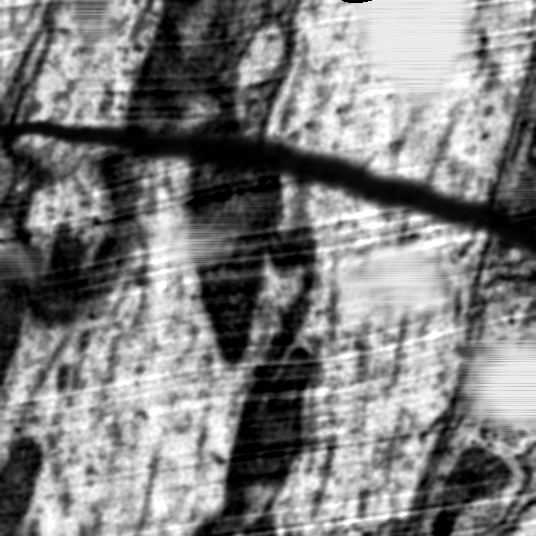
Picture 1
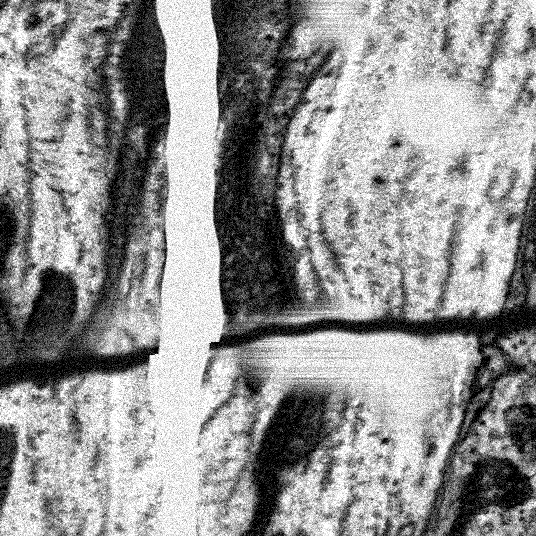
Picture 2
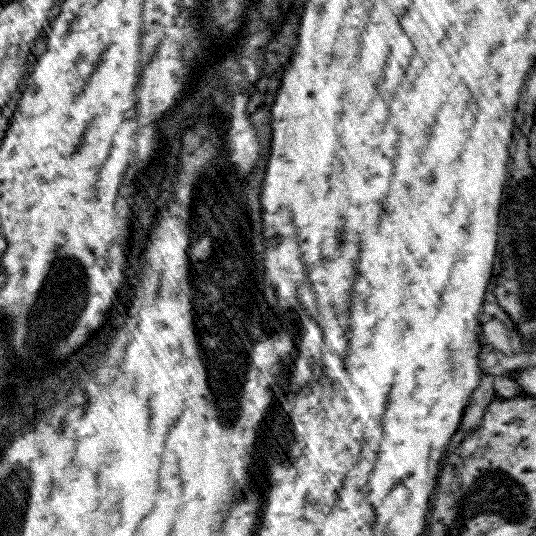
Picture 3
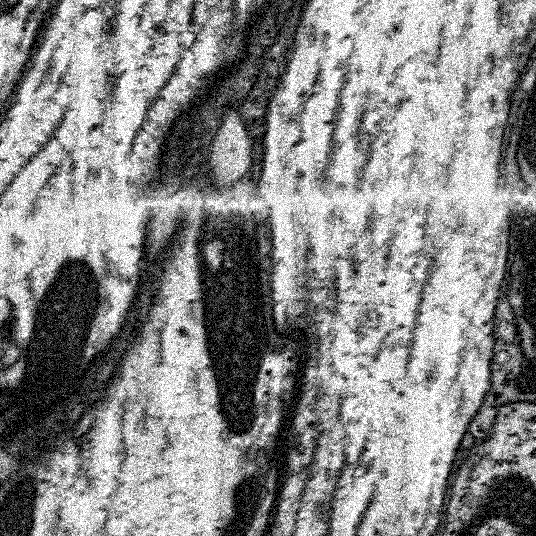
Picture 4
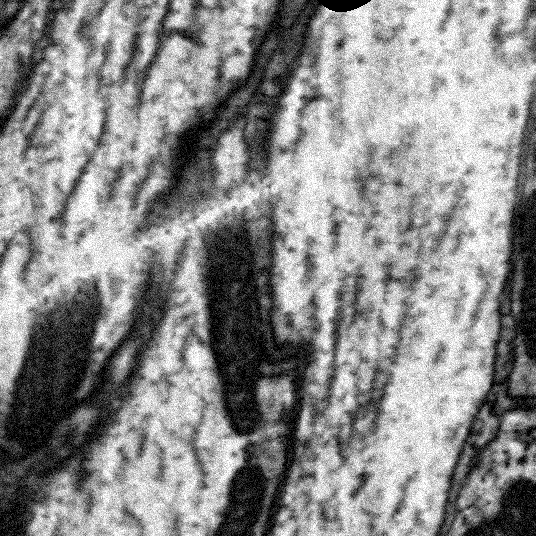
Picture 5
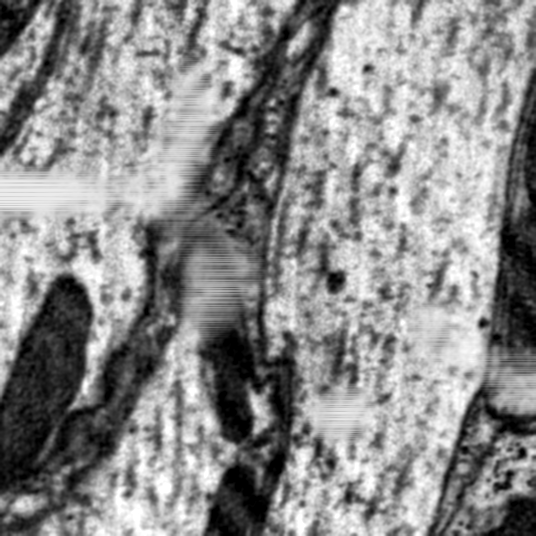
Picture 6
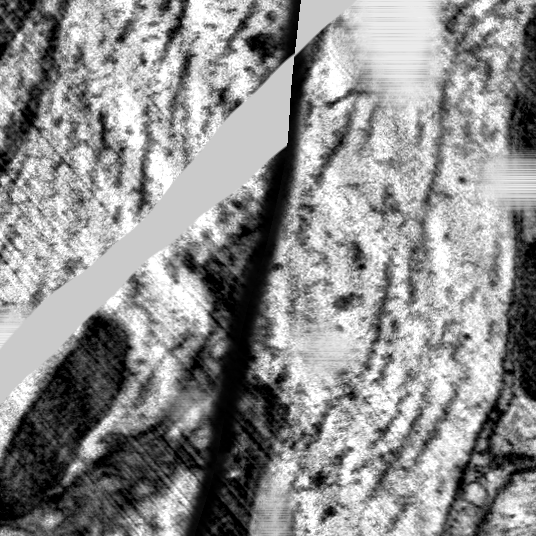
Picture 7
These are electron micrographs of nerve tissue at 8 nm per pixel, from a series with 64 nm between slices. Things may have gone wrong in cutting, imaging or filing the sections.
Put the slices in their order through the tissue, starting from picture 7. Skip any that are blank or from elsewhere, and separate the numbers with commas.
7, 6, 5, 4, 3, 2, 1

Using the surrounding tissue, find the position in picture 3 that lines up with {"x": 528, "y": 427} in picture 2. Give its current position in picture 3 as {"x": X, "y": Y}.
{"x": 518, "y": 440}

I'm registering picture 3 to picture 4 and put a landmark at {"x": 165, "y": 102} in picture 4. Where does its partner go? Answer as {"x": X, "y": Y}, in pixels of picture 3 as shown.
{"x": 174, "y": 101}

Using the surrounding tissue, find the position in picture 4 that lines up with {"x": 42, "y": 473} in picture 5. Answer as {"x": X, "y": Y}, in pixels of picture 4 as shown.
{"x": 41, "y": 476}

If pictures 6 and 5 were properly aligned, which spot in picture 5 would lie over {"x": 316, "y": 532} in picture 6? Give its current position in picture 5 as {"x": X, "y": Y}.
{"x": 326, "y": 528}

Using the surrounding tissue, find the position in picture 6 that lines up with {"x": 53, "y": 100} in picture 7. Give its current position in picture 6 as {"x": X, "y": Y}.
{"x": 50, "y": 105}

